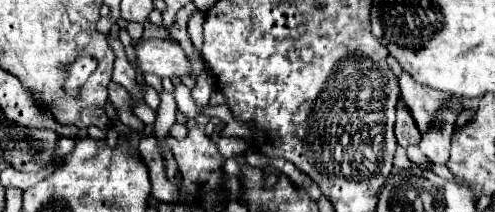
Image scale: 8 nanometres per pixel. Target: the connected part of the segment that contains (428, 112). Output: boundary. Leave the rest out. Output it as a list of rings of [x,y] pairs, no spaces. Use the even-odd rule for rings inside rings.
[[[409,73],[399,75],[399,87],[401,87],[401,97],[405,99],[419,131],[425,133],[433,121],[435,109],[441,109],[441,105],[449,99],[449,95],[439,89],[431,89],[427,85],[413,81]]]

